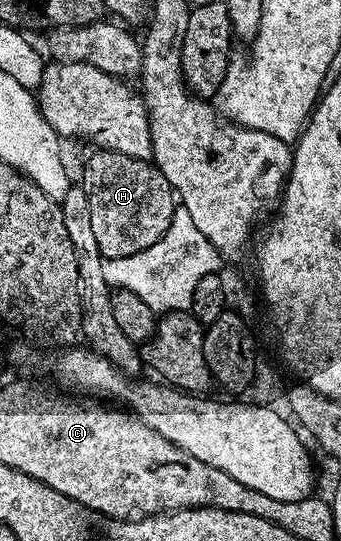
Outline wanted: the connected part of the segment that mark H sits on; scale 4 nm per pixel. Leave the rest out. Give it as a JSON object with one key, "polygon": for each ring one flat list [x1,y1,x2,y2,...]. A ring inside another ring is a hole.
{"polygon":[[116,151,92,152,83,167,81,186,89,199,97,249,104,259,141,253,169,229,177,206,177,192,154,162]]}

